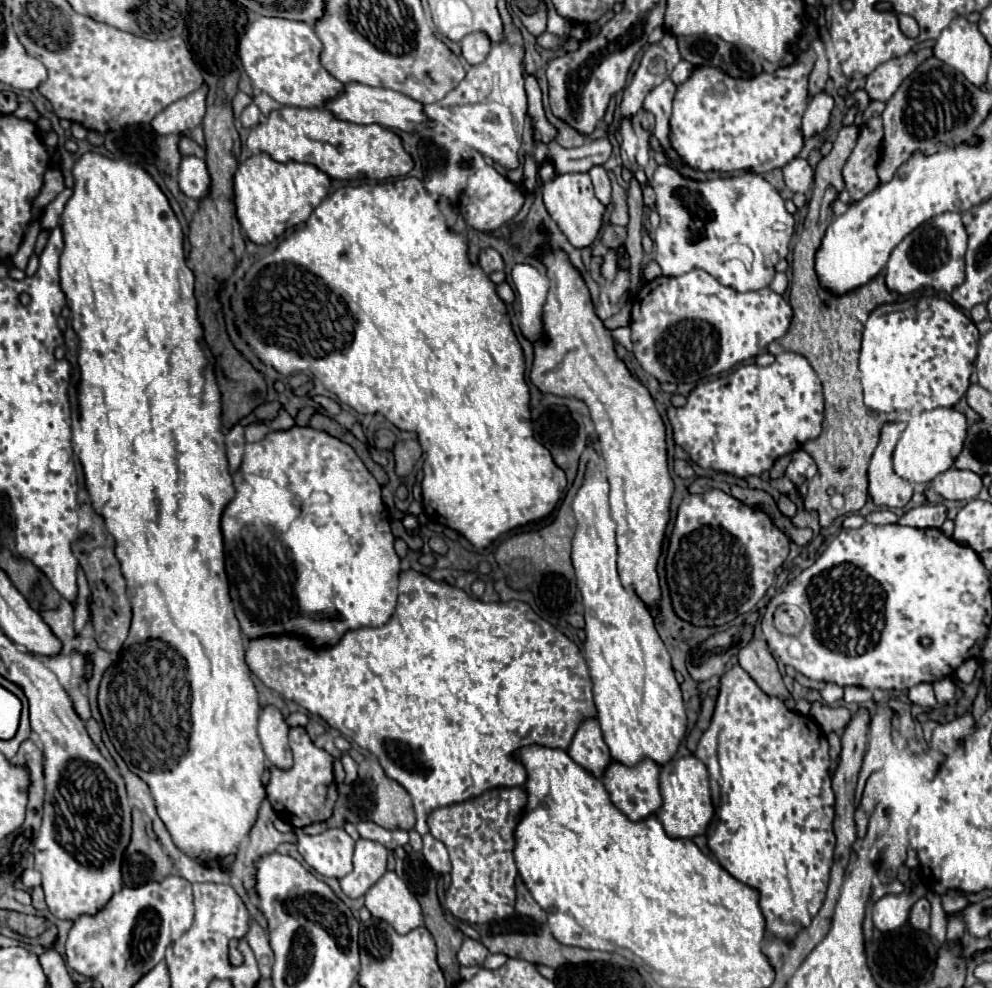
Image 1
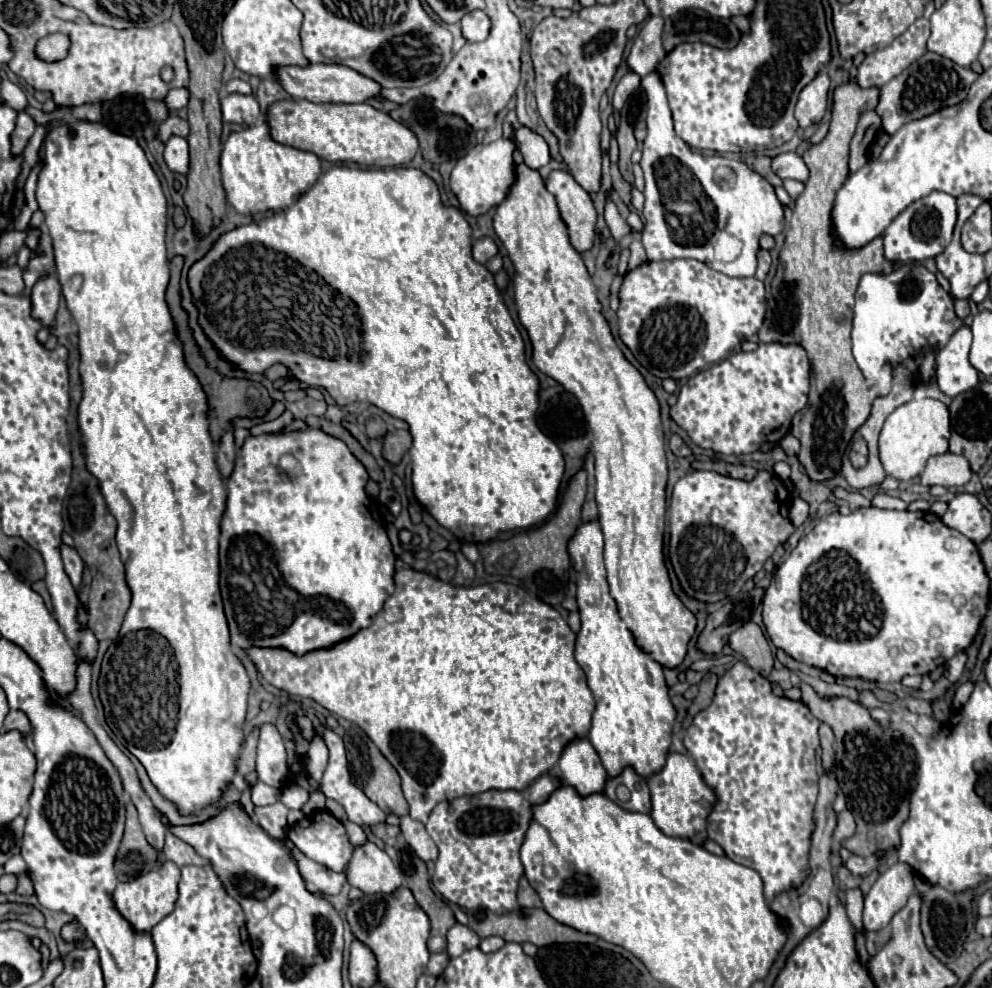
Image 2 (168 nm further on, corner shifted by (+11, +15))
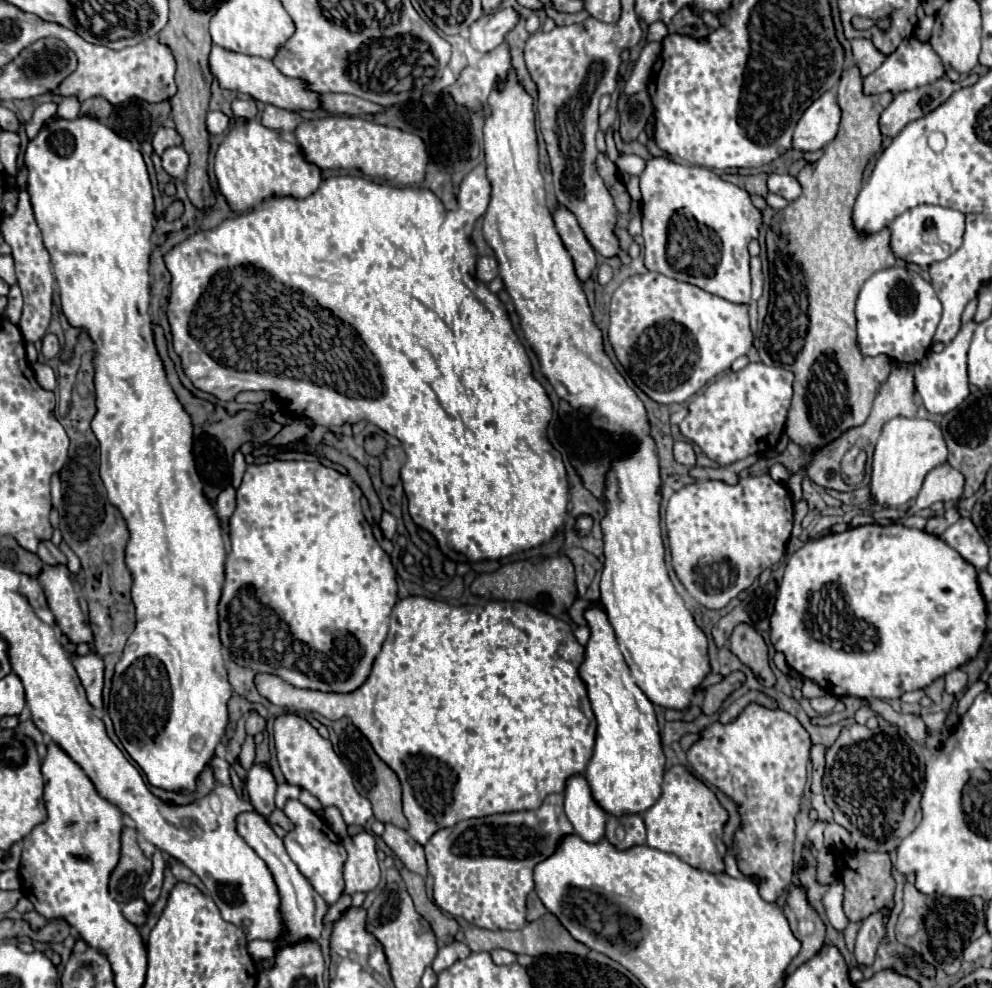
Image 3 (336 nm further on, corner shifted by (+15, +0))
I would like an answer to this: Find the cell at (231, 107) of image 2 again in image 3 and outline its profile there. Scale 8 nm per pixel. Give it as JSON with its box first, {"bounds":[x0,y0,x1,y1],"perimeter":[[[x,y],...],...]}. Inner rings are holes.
{"bounds":[206,111,230,135],"perimeter":[[[210,111],[208,117],[206,117],[206,129],[208,129],[210,135],[224,133],[228,129],[228,123],[230,123],[228,117],[224,113],[220,113],[220,111]]]}

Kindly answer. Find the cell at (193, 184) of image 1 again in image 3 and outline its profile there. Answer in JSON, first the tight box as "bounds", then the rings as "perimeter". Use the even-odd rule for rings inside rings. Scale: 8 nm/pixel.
{"bounds":[162,147,188,179],"perimeter":[[[168,147],[162,153],[162,167],[166,169],[168,175],[182,179],[188,167],[188,153],[184,151],[184,147]]]}

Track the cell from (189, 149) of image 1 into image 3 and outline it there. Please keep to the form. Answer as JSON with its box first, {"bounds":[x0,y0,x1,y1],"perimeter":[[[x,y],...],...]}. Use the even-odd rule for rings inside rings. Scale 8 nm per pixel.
{"bounds":[152,127,182,155],"perimeter":[[[160,127],[160,131],[156,131],[154,139],[152,139],[152,147],[158,155],[164,153],[164,149],[168,147],[174,147],[174,145],[182,145],[182,137],[178,135],[176,129],[166,129],[166,127]]]}

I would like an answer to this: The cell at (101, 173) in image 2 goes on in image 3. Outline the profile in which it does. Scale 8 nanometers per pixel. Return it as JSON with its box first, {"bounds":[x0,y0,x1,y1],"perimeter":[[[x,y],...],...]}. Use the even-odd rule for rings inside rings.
{"bounds":[24,115,232,791],"perimeter":[[[80,115],[72,121],[62,117],[50,117],[40,133],[28,141],[26,153],[24,153],[24,165],[28,169],[28,195],[34,209],[36,223],[42,231],[44,245],[52,257],[54,263],[54,275],[58,281],[58,291],[62,299],[62,311],[68,317],[68,321],[76,327],[84,327],[88,335],[92,337],[96,345],[94,355],[94,381],[96,381],[96,415],[92,419],[92,431],[100,441],[100,477],[104,479],[104,487],[108,491],[108,499],[112,505],[120,509],[124,515],[128,529],[130,529],[130,541],[126,545],[126,565],[132,571],[132,601],[136,605],[136,629],[128,637],[128,643],[124,647],[124,655],[116,665],[116,673],[112,679],[112,693],[110,693],[110,707],[108,713],[114,721],[116,735],[120,737],[124,749],[130,753],[130,757],[140,765],[140,769],[146,773],[150,785],[170,789],[170,791],[194,791],[196,777],[204,769],[204,765],[210,763],[214,749],[218,743],[222,743],[226,725],[228,725],[228,701],[232,697],[232,687],[228,683],[228,673],[224,667],[222,657],[222,643],[218,637],[218,601],[222,595],[222,583],[224,583],[224,559],[226,559],[226,545],[222,537],[222,525],[212,507],[208,507],[208,499],[204,499],[200,477],[196,475],[196,465],[192,459],[192,419],[188,419],[188,413],[184,407],[180,407],[180,401],[176,395],[172,395],[172,387],[168,387],[166,371],[162,367],[162,361],[156,353],[156,345],[152,339],[152,323],[150,323],[150,253],[152,253],[152,231],[154,231],[154,197],[152,197],[152,185],[148,179],[146,163],[142,159],[142,153],[132,147],[132,143],[120,135],[116,135],[108,125],[104,125],[100,119],[92,115]]]}

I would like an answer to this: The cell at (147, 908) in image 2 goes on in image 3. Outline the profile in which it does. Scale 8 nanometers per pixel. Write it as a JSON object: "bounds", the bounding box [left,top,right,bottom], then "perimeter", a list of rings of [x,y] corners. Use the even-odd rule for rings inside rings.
{"bounds":[122,899,148,927],"perimeter":[[[134,899],[132,903],[124,905],[122,907],[122,913],[124,917],[136,925],[136,927],[142,927],[146,923],[146,913],[148,913],[148,907],[144,907],[144,899]]]}

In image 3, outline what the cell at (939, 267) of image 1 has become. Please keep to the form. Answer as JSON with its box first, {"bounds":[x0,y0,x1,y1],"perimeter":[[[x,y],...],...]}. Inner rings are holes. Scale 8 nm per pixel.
{"bounds":[890,205,964,267],"perimeter":[[[918,205],[908,209],[906,213],[898,215],[890,223],[892,231],[892,251],[896,257],[904,259],[906,263],[916,263],[920,267],[928,267],[934,261],[942,261],[952,255],[962,245],[964,235],[964,213],[940,207],[940,205]]]}

